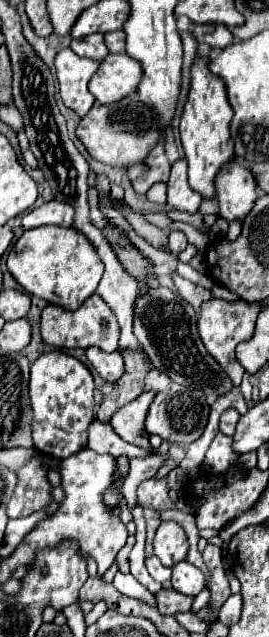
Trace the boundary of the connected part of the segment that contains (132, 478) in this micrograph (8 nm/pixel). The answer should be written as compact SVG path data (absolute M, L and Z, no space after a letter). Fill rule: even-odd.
M149 455L149 457L139 457L139 459L131 459L129 463L129 473L123 481L123 495L127 497L129 508L133 508L137 504L137 496L135 489L143 479L155 477L157 471L165 465L165 461L169 461L169 455Z

